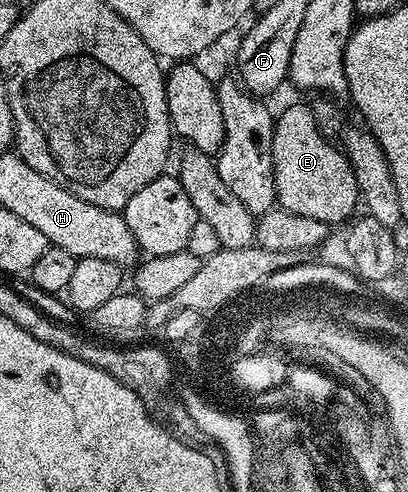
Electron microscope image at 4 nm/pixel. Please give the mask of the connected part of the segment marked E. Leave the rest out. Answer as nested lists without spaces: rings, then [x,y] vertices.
[[[293,103],[282,115],[276,116],[273,125],[275,189],[280,210],[336,225],[354,218],[353,210],[359,207],[359,192],[348,157],[340,146],[332,147],[324,133],[312,106]]]

